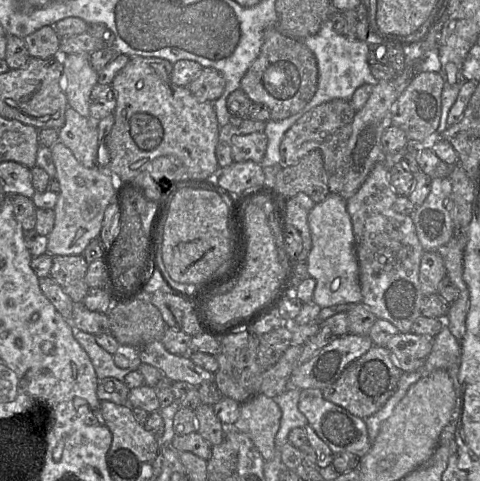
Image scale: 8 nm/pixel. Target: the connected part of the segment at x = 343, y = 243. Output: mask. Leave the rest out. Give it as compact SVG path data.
M331 194L308 211L312 247L306 260L308 274L316 282L312 301L320 308L337 304L361 303L362 292L355 241L346 200Z

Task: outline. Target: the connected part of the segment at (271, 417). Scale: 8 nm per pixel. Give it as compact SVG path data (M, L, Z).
M258 393L240 405L239 417L232 428L228 429L233 429L247 435L266 462L273 460L276 456L275 436L279 430L280 420L281 409L274 399Z

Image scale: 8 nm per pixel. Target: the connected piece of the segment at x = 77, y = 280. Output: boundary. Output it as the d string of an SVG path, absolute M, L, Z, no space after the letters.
M83 255L53 256L52 277L74 304L83 304L89 291L86 283L88 263Z

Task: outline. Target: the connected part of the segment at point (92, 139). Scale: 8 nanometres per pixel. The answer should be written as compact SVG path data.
M68 107L65 123L59 129L59 141L66 145L75 158L87 168L96 167L98 131L95 122Z

